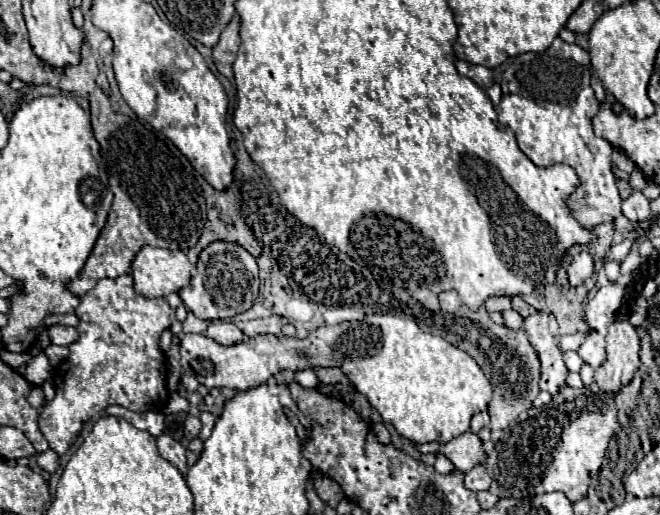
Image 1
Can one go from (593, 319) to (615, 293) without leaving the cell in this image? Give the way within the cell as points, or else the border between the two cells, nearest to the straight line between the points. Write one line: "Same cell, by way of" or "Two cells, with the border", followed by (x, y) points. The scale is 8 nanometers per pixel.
Same cell, by way of (602, 306)

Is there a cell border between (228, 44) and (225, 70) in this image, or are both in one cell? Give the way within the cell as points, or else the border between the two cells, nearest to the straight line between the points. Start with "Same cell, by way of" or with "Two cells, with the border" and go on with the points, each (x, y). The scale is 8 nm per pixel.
Same cell, by way of (221, 55)

